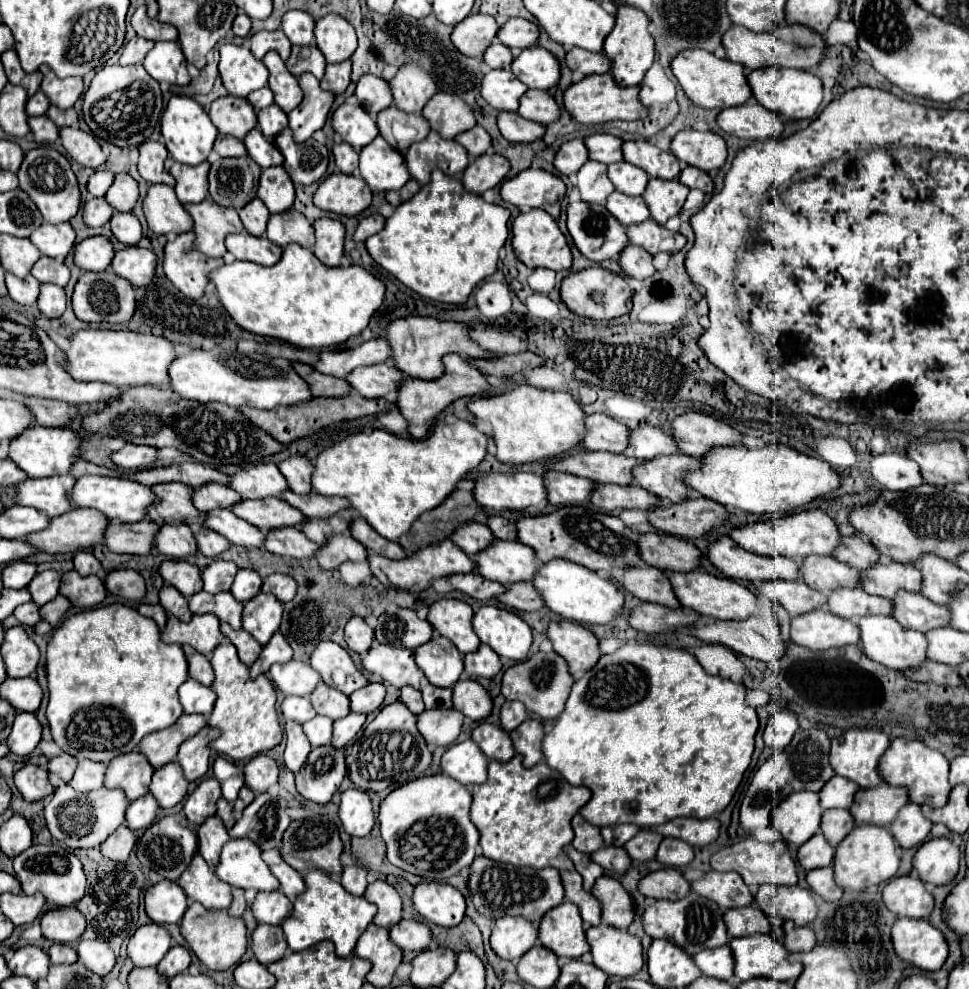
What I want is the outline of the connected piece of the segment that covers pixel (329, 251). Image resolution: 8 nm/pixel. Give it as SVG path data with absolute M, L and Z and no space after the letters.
M322 217L314 223L314 229L316 229L316 243L312 247L314 255L322 263L338 267L344 255L344 235L346 235L344 225L338 219Z

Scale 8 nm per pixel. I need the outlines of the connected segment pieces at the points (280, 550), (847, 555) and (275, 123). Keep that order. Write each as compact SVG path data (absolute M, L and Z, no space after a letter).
M278 527L274 531L266 533L264 547L270 553L286 555L286 557L314 557L314 551L318 549L316 543L306 539L298 527Z
M854 533L850 537L840 539L840 545L834 549L832 557L838 559L840 563L846 563L846 565L862 571L862 569L874 565L880 555L878 555L878 551L874 551L872 543L864 535Z
M270 105L258 111L258 127L268 139L276 137L286 125L288 125L288 117L278 105Z

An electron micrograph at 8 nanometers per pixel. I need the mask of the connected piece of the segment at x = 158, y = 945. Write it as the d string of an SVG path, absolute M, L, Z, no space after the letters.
M158 923L136 929L128 943L128 957L136 967L154 967L170 949L170 933Z

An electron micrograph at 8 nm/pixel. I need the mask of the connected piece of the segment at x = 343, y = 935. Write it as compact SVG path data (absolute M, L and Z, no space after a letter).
M312 869L306 873L304 881L306 881L306 891L298 895L298 899L294 901L292 915L282 923L288 947L292 951L304 951L324 939L330 939L336 945L336 953L340 957L348 957L354 951L358 937L372 923L376 907L364 897L348 893L338 881L330 879L330 875L326 875L324 871Z

